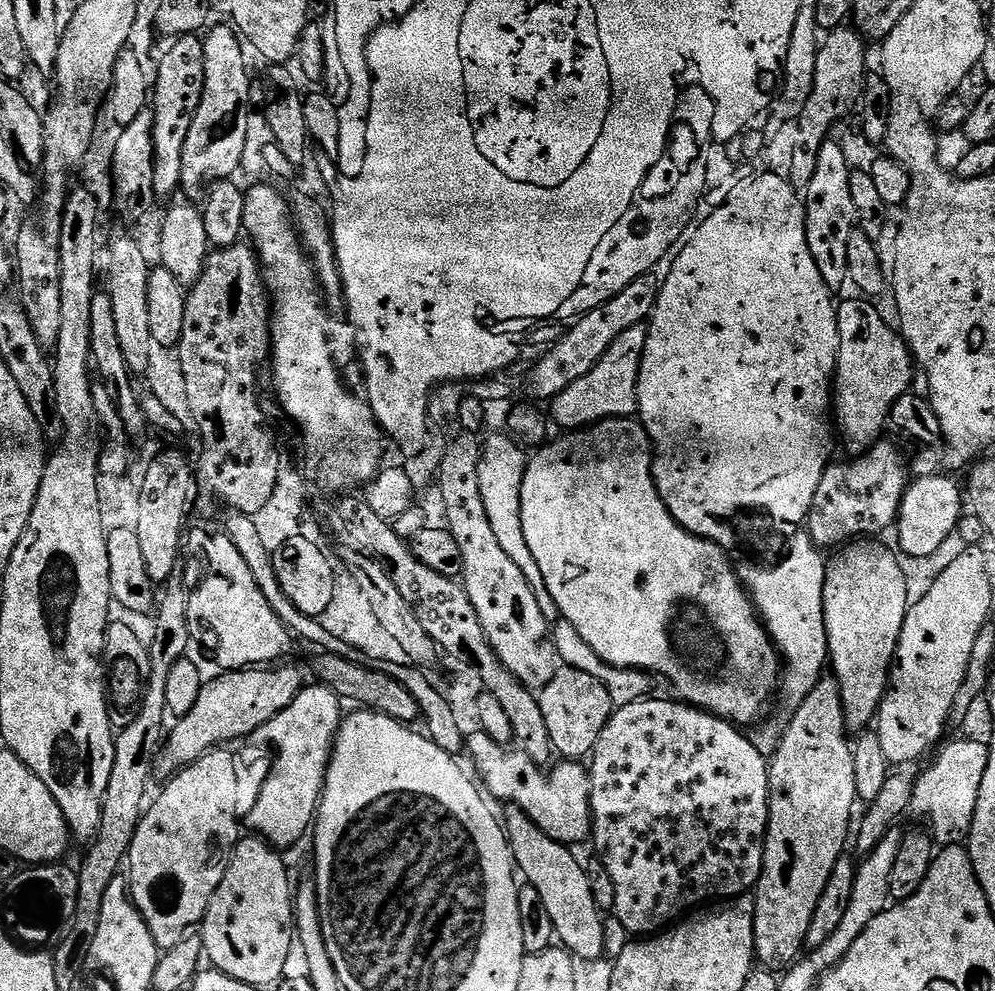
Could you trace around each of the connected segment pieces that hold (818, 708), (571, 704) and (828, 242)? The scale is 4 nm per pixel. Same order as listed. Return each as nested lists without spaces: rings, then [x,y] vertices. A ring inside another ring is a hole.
[[[825,674],[812,689],[804,696],[804,701],[796,708],[796,713],[792,716],[792,721],[788,724],[788,729],[783,729],[778,743],[770,757],[768,764],[768,834],[764,838],[764,869],[760,875],[760,881],[756,883],[754,889],[754,899],[756,902],[756,921],[754,930],[756,931],[756,955],[755,959],[760,960],[765,969],[779,970],[787,969],[789,966],[797,963],[801,955],[800,947],[805,947],[810,930],[810,922],[814,918],[814,910],[818,906],[818,898],[822,898],[822,890],[826,890],[826,882],[834,870],[834,866],[845,855],[844,843],[849,843],[850,828],[848,832],[848,823],[852,820],[852,807],[858,804],[858,799],[854,784],[854,762],[852,761],[853,745],[848,742],[849,733],[846,731],[844,722],[844,711],[840,702],[840,690],[836,687],[836,678],[831,674]]]
[[[564,666],[554,674],[545,688],[539,689],[538,699],[542,718],[546,718],[546,730],[550,734],[553,749],[559,755],[561,752],[564,755],[561,757],[568,762],[580,762],[591,757],[598,738],[614,711],[607,683],[601,677],[599,680],[580,668]]]
[[[825,142],[822,146],[818,154],[818,166],[814,170],[814,178],[806,189],[804,229],[810,254],[818,266],[818,274],[822,274],[830,290],[837,290],[836,288],[849,283],[848,244],[854,239],[854,225],[857,223],[857,218],[854,198],[850,194],[853,169],[848,169],[847,154],[838,145],[832,143]]]

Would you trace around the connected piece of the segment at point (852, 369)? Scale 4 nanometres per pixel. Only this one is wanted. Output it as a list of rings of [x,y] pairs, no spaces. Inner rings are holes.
[[[848,300],[837,307],[836,321],[840,349],[834,377],[834,420],[848,443],[849,457],[859,458],[878,443],[876,420],[885,419],[896,400],[909,395],[914,357],[904,337],[880,317],[877,307],[863,308]]]

